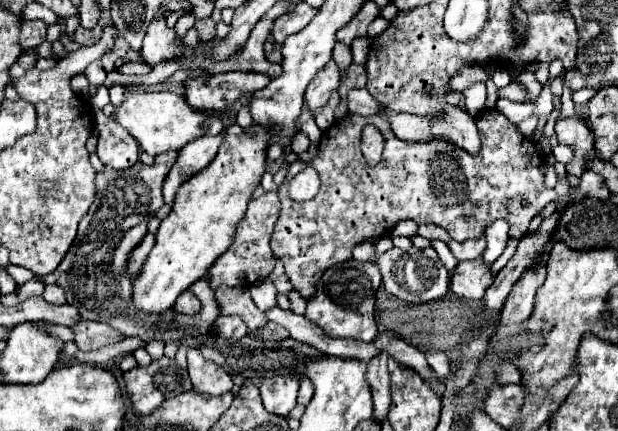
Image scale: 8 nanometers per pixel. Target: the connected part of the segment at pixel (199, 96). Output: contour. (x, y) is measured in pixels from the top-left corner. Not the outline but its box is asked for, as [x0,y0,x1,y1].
[183,72,269,110]

